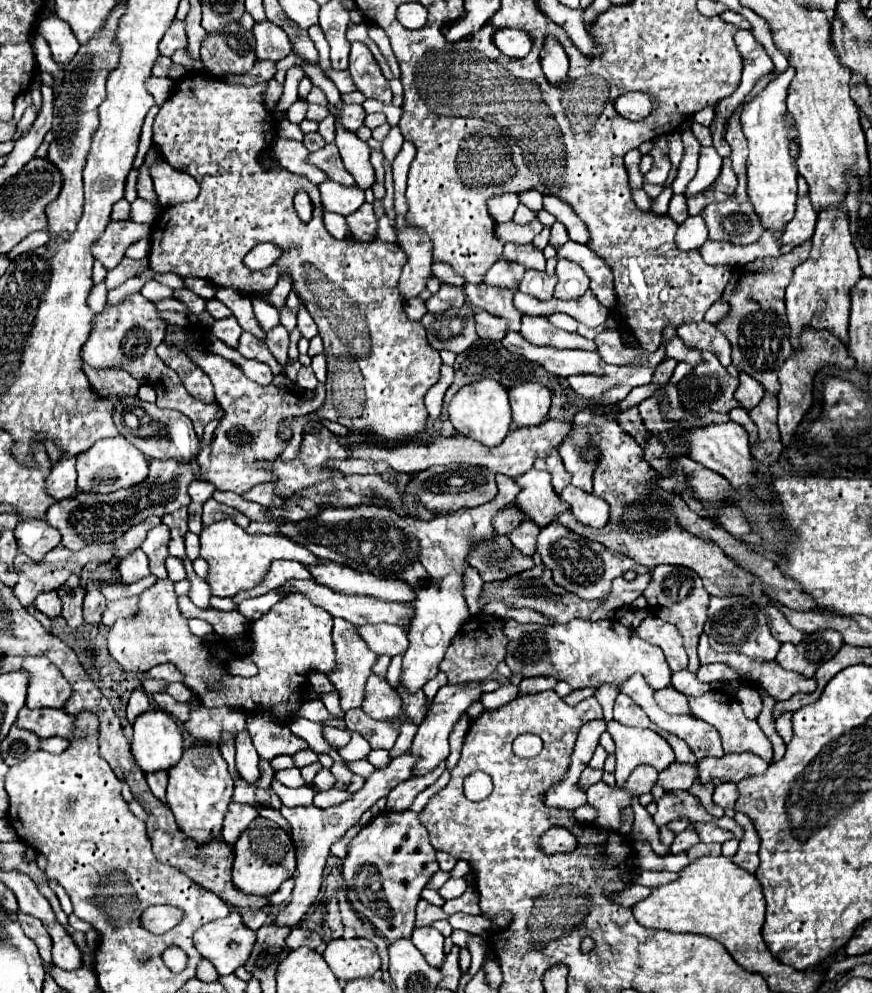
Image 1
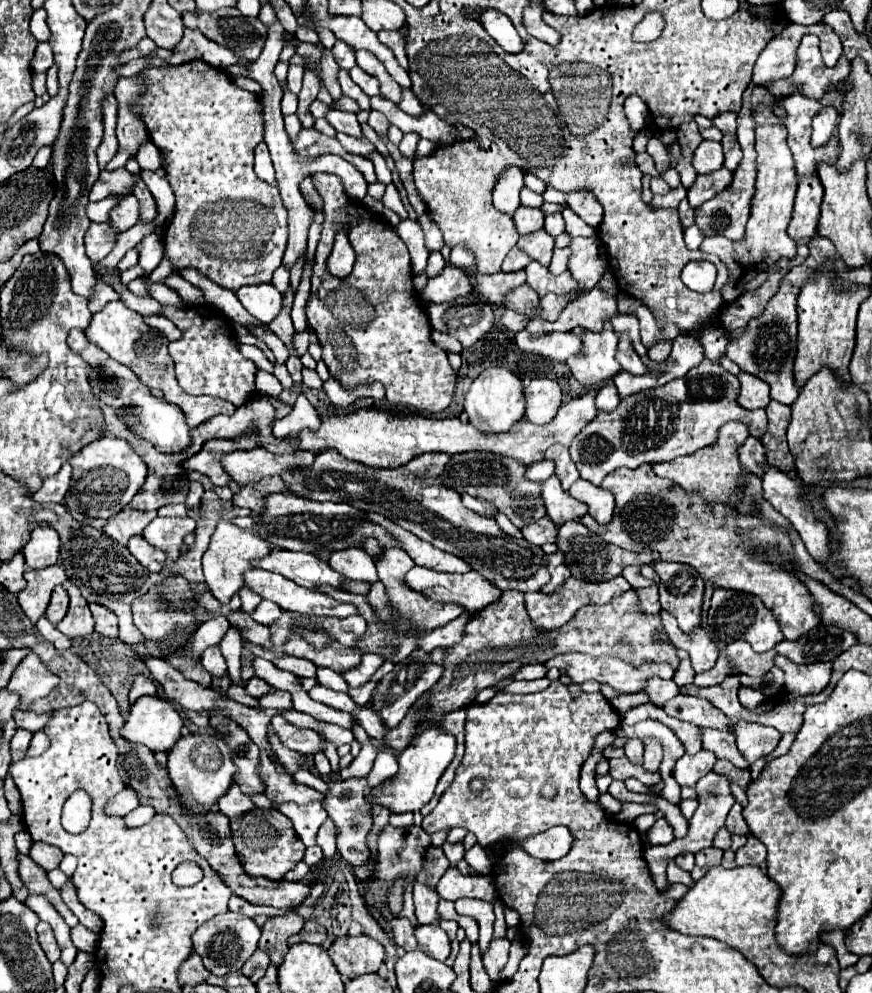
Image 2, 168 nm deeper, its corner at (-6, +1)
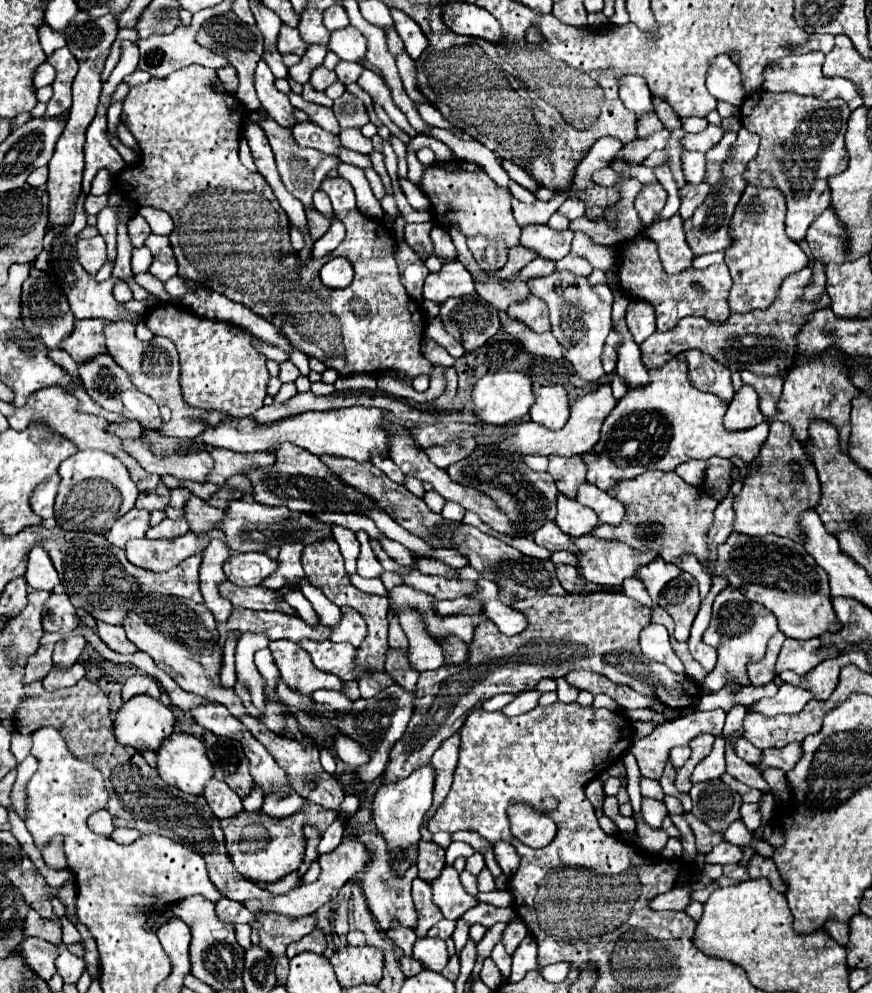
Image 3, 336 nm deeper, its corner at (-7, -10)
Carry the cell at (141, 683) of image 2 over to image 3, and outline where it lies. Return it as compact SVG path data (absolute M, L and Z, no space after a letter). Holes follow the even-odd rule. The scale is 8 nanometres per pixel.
M137 673L137 675L129 677L125 681L125 685L123 685L123 701L133 699L135 695L149 695L153 699L159 699L161 691L159 691L159 685L157 685L157 681L153 677Z

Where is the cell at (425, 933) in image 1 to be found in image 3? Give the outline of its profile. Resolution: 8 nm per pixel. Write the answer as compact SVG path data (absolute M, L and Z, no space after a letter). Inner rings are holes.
M433 937L417 939L415 945L413 945L413 957L417 961L421 961L423 967L427 967L431 971L439 971L439 973L445 969L447 961L449 961L445 941L433 939Z

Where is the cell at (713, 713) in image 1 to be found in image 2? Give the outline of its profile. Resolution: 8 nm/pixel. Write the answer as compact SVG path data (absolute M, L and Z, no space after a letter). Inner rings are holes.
M738 722L738 724L732 724L732 728L734 728L736 742L738 742L738 750L750 764L754 764L758 758L768 756L782 738L778 730L766 728L760 724Z

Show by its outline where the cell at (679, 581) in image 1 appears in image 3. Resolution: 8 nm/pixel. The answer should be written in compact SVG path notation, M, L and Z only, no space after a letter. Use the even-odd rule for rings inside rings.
M681 573L663 587L659 595L659 605L673 617L677 641L689 639L689 631L699 611L699 603L701 599L699 599L697 581L689 573Z

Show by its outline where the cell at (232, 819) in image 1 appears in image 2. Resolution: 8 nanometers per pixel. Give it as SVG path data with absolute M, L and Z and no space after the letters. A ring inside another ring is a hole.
M234 784L230 786L230 792L226 792L220 800L218 800L218 808L222 814L226 814L228 818L238 818L242 814L246 814L254 804L250 802L250 798L246 794L242 794L242 790Z

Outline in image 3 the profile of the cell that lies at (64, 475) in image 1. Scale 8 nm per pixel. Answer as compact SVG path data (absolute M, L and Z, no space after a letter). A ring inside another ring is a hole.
M55 475L55 477L51 477L51 481L47 481L47 485L41 485L41 487L35 489L35 493L31 495L31 509L33 509L41 519L53 517L53 505L55 505L55 497L57 497L59 483L61 483L61 477Z

